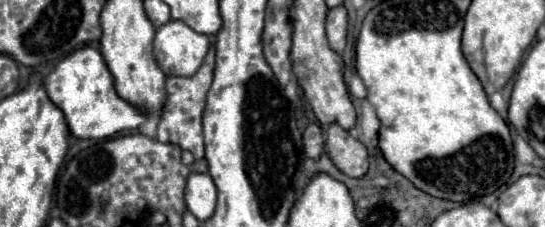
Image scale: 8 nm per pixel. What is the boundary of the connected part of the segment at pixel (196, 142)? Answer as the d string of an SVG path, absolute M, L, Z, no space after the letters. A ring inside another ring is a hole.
M211 44L203 66L193 76L187 76L187 78L171 76L171 78L167 78L167 84L165 84L167 98L165 98L165 104L159 112L157 140L179 144L183 150L193 152L195 160L205 158L205 140L203 140L203 132L201 132L201 112L205 110L205 96L209 92L209 84L212 83L214 70L215 46ZM179 138L181 138L181 142L179 142Z

